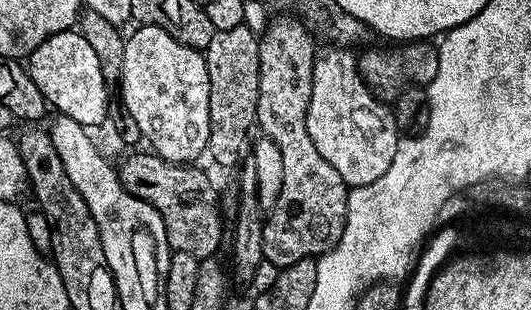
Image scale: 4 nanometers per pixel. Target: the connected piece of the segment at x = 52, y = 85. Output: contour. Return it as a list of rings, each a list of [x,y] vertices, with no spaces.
[[[79,30],[46,38],[46,42],[42,42],[42,46],[35,48],[27,57],[26,67],[34,86],[42,90],[45,101],[51,107],[53,104],[59,115],[74,118],[74,122],[89,130],[95,130],[107,118],[110,97],[102,78],[102,69],[90,42],[86,42]]]

